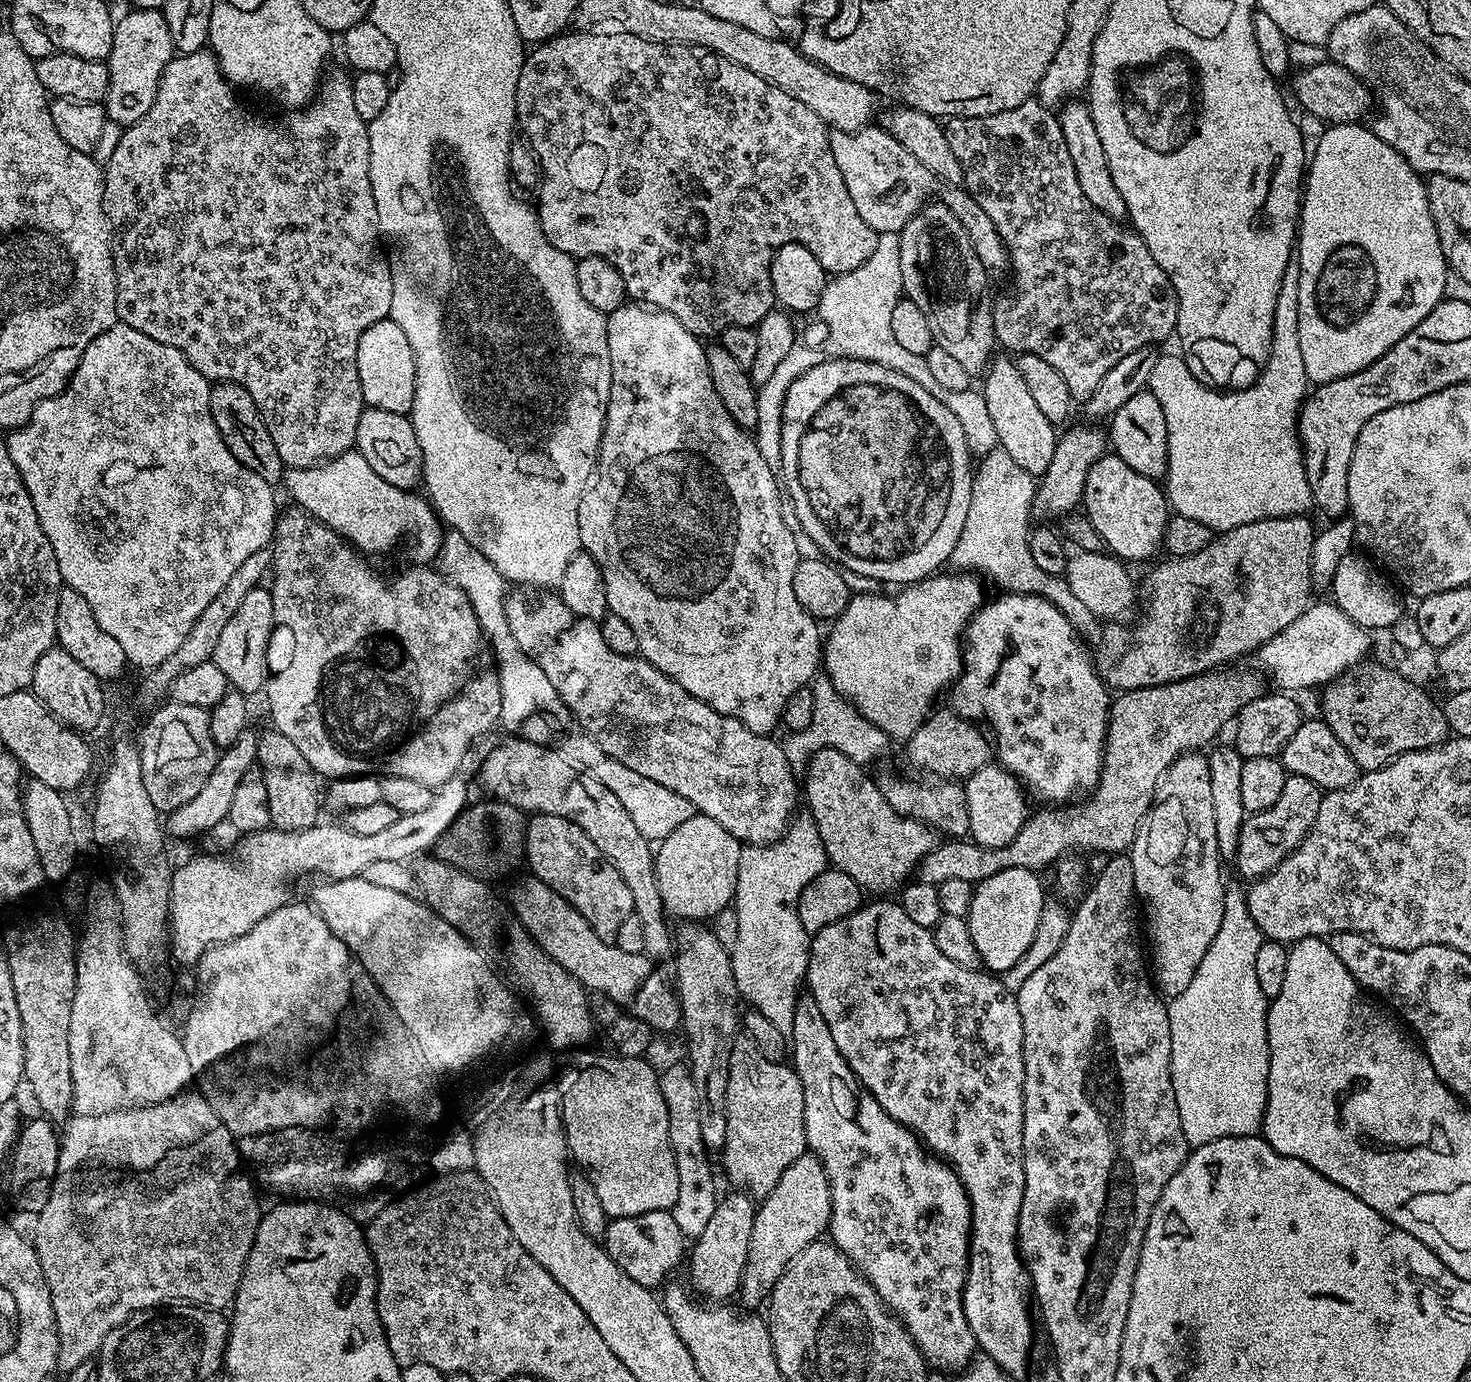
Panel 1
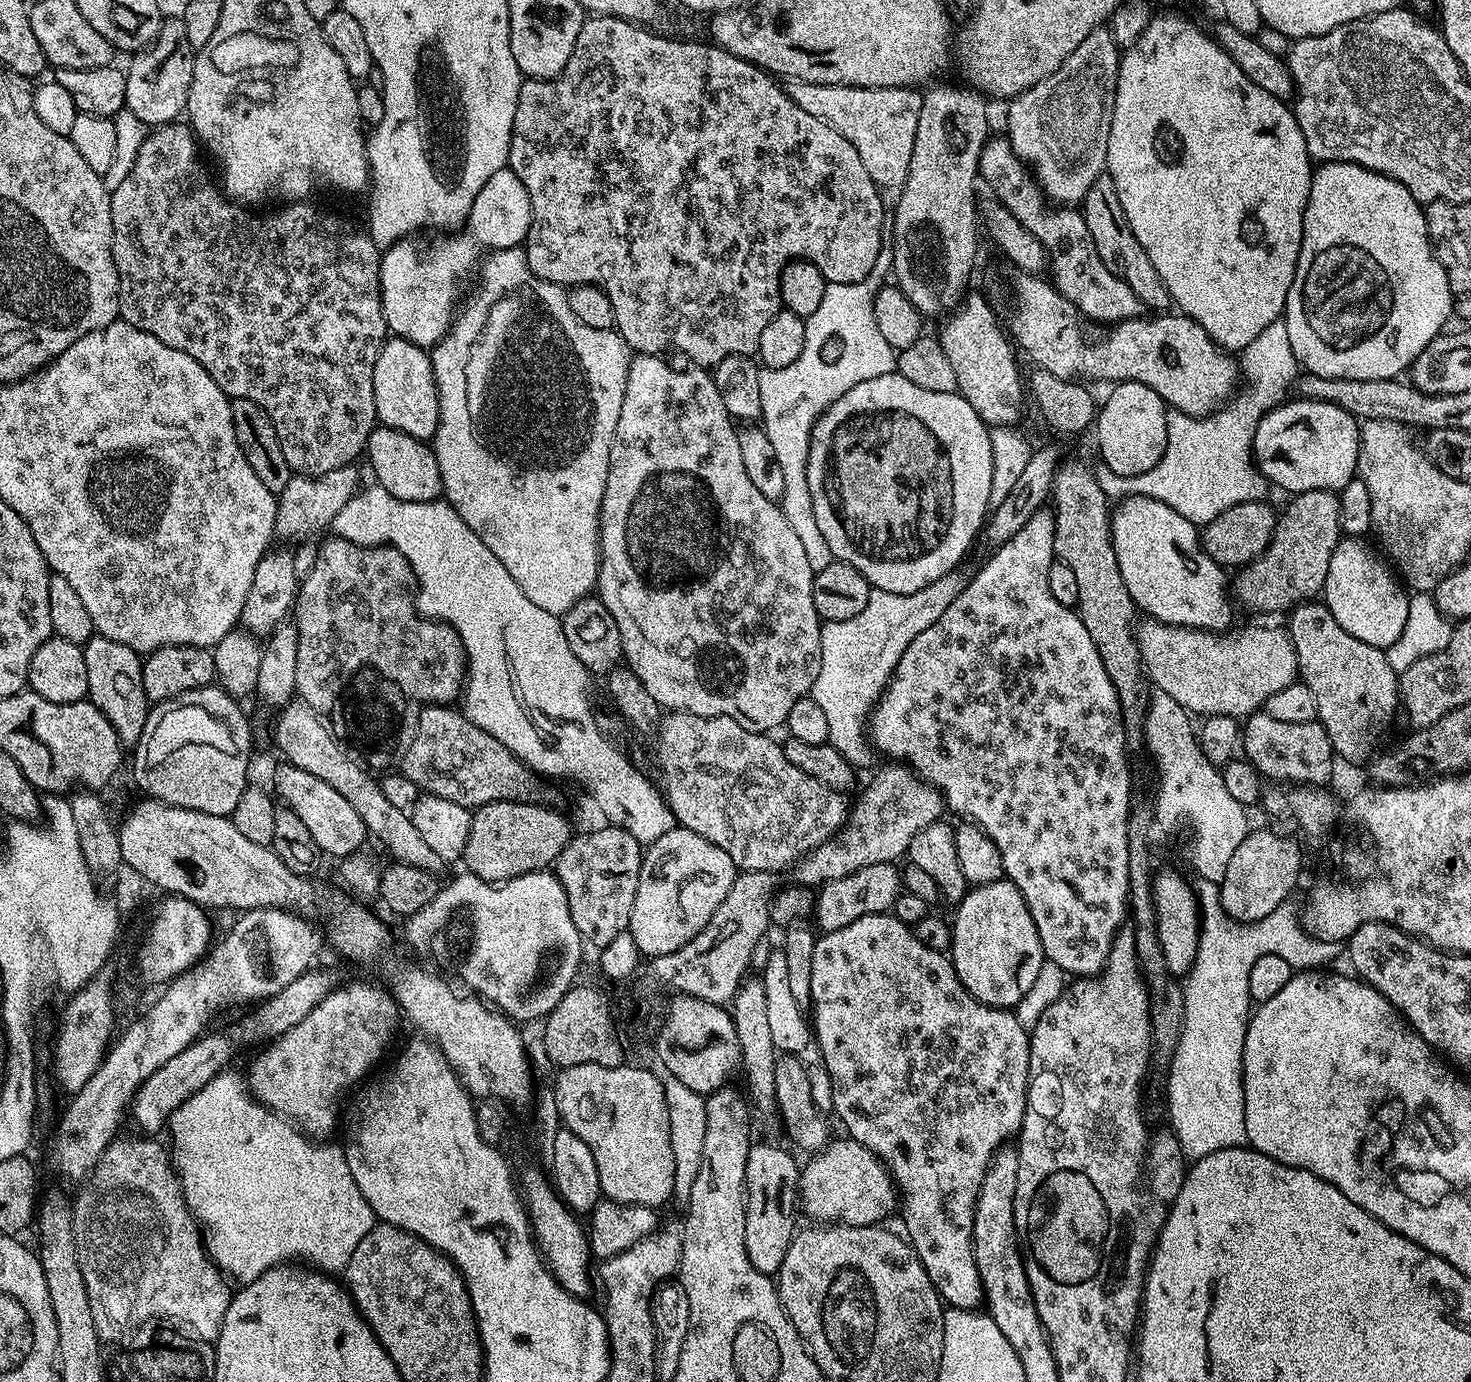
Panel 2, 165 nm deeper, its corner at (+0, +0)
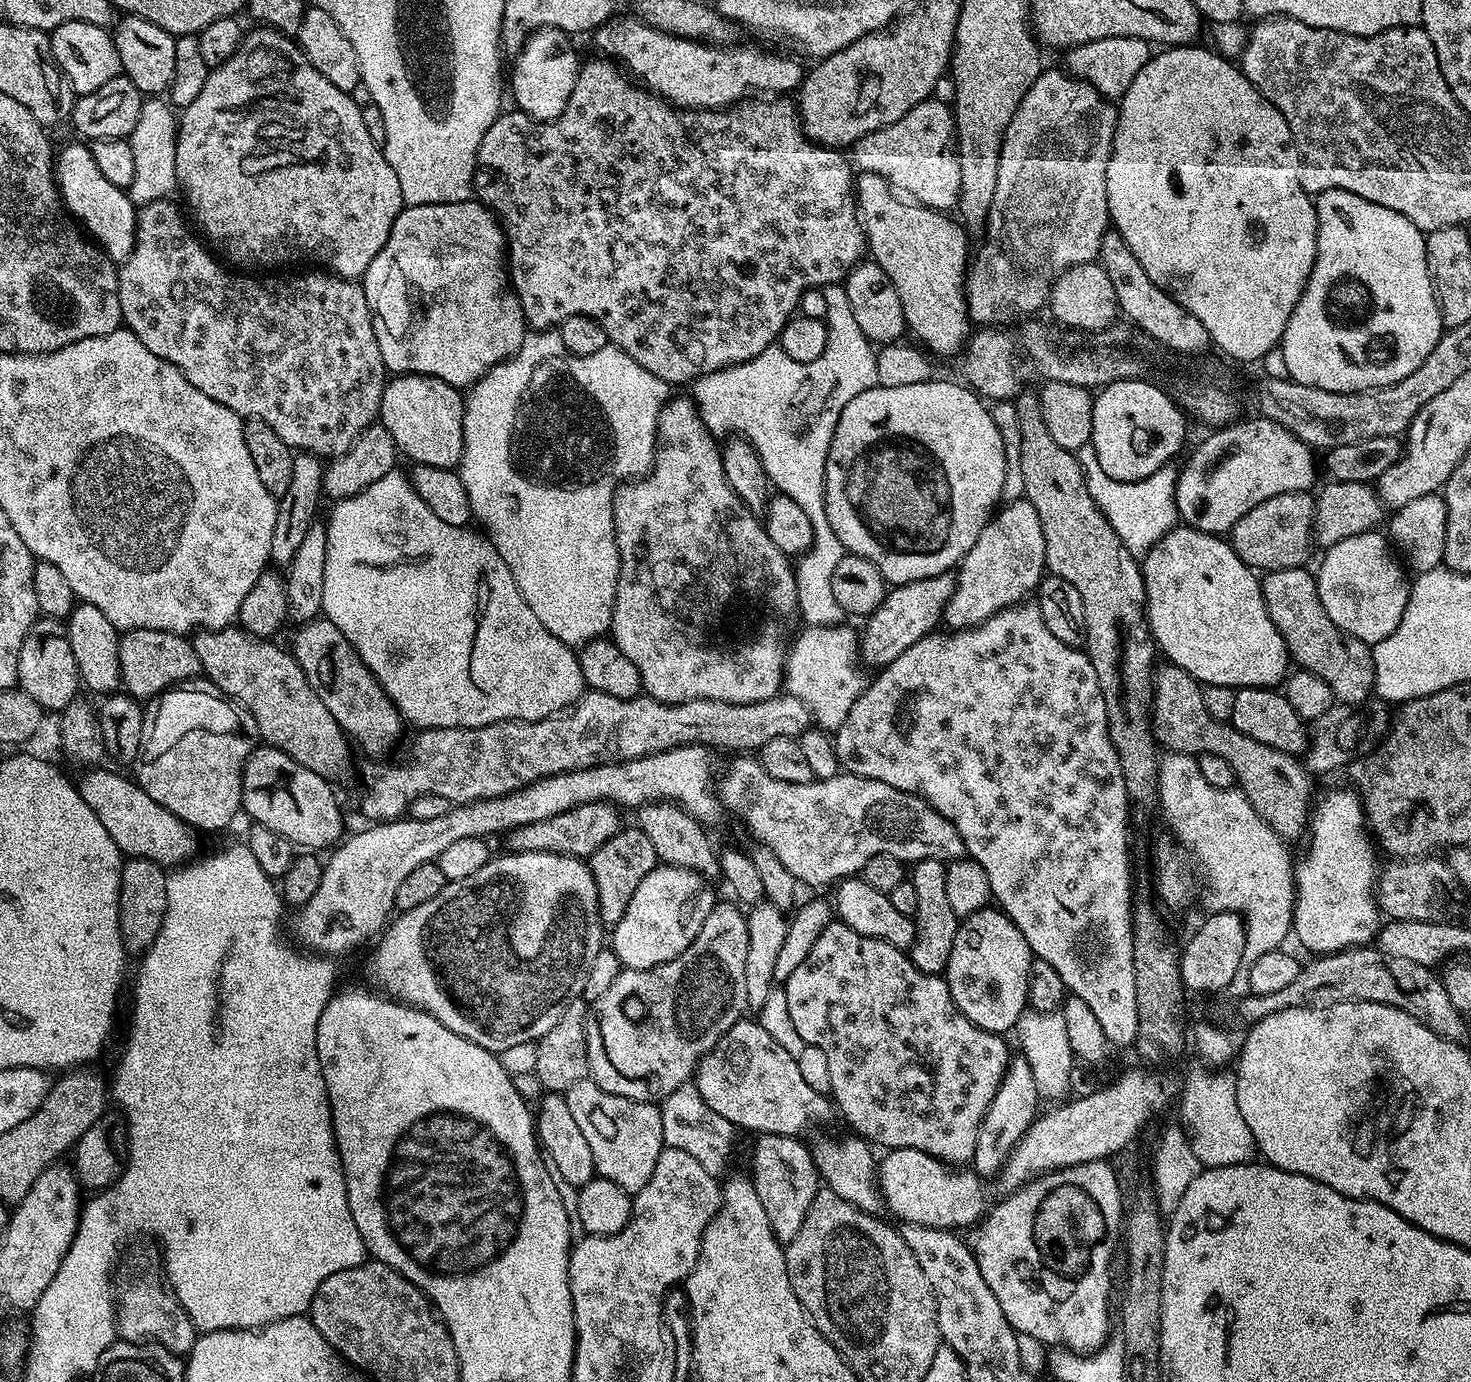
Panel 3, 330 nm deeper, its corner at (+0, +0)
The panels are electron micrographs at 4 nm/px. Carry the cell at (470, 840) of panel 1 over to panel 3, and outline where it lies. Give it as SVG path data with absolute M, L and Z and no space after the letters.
M608 801L602 803L586 803L569 811L558 814L554 818L546 818L542 822L530 822L526 826L515 829L514 834L507 837L513 853L518 852L553 852L563 856L587 859L598 848L606 843L621 829L619 811Z

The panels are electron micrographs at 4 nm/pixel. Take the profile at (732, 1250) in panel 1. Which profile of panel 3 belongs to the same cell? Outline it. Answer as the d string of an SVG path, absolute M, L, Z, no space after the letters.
M760 1134L755 1137L756 1149L752 1152L752 1172L750 1171L750 1179L754 1187L758 1190L758 1199L762 1201L762 1206L766 1210L766 1218L770 1218L770 1230L774 1232L777 1240L781 1245L786 1246L792 1239L798 1234L798 1230L802 1230L802 1222L806 1222L806 1214L810 1210L810 1202L814 1202L818 1191L818 1175L815 1166L815 1162L812 1158L812 1154L809 1145L803 1144L803 1139L794 1136L783 1136L782 1134Z

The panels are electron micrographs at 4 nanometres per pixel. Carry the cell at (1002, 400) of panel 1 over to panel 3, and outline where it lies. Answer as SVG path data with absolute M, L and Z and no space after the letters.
M860 172L855 177L854 195L858 215L864 226L867 251L874 263L886 270L890 282L894 282L894 290L898 290L898 298L902 298L902 314L907 331L913 332L929 353L955 357L970 339L968 299L964 297L964 281L970 263L970 236L963 223L956 221L955 224L951 215L901 198L881 176L869 172Z

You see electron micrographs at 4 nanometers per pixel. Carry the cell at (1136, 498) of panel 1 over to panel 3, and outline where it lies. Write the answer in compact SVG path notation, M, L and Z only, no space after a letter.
M1177 526L1172 531L1167 532L1149 552L1144 553L1142 557L1142 571L1144 573L1144 599L1146 601L1148 628L1152 631L1152 638L1156 642L1157 649L1162 653L1163 659L1167 663L1186 670L1186 674L1190 674L1196 680L1199 680L1201 685L1217 684L1218 686L1234 689L1275 689L1289 675L1290 667L1288 668L1288 664L1290 665L1290 657L1288 655L1288 647L1282 638L1282 634L1278 634L1278 630L1266 610L1266 602L1260 589L1260 580L1257 573L1249 568L1247 564L1244 564L1242 558L1238 558L1238 554L1233 550L1231 543L1227 539L1211 532L1199 532L1197 528Z

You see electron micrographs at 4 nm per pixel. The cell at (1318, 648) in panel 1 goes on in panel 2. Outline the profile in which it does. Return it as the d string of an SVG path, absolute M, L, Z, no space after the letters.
M1144 618L1135 629L1140 660L1147 679L1156 683L1155 691L1170 694L1178 706L1200 718L1214 714L1247 718L1263 709L1270 694L1278 694L1278 690L1298 680L1294 646L1283 627L1217 634L1202 628L1175 628Z

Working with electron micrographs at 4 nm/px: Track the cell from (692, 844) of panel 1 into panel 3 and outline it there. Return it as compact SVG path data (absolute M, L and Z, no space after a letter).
M660 864L650 870L650 874L638 882L638 890L634 890L626 914L622 914L610 932L610 947L621 965L646 970L678 958L678 954L698 938L706 918L710 918L710 910L718 903L708 884L699 872L675 868L673 864Z

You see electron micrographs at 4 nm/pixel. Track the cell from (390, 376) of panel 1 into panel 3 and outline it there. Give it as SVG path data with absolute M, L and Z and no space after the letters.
M393 375L385 383L378 420L390 430L397 449L403 455L405 452L413 465L450 469L459 465L464 449L464 396L453 384L433 376Z

